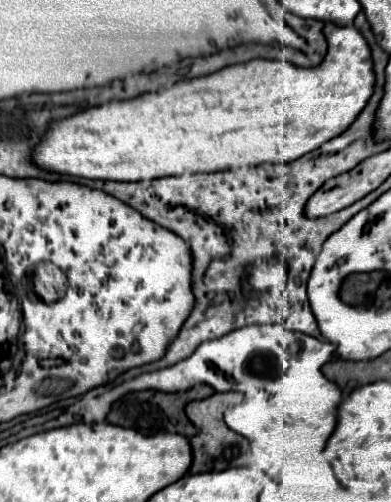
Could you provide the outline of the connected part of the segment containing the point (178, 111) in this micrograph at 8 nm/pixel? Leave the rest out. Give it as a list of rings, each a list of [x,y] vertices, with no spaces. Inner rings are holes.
[[[335,23],[325,25],[325,37],[329,43],[329,51],[325,59],[317,67],[309,69],[299,69],[293,63],[283,63],[283,61],[269,61],[269,59],[253,59],[247,63],[239,65],[229,65],[219,69],[217,73],[205,75],[205,77],[195,77],[195,79],[183,79],[177,81],[175,85],[169,85],[167,89],[159,89],[155,93],[143,93],[143,97],[133,97],[131,101],[109,101],[91,109],[85,109],[83,113],[75,113],[71,117],[65,117],[63,121],[55,121],[51,129],[47,129],[47,137],[39,143],[39,149],[31,153],[31,163],[39,165],[39,169],[47,169],[51,173],[59,175],[71,175],[71,177],[85,177],[85,179],[111,179],[111,181],[143,181],[143,179],[159,179],[165,175],[183,175],[183,173],[207,173],[207,171],[227,171],[235,169],[241,165],[257,165],[257,163],[289,163],[293,159],[299,159],[301,155],[319,149],[325,141],[337,137],[355,121],[357,113],[365,107],[367,99],[373,93],[373,61],[371,61],[371,51],[367,41],[361,37],[361,33],[355,27],[339,27]]]

